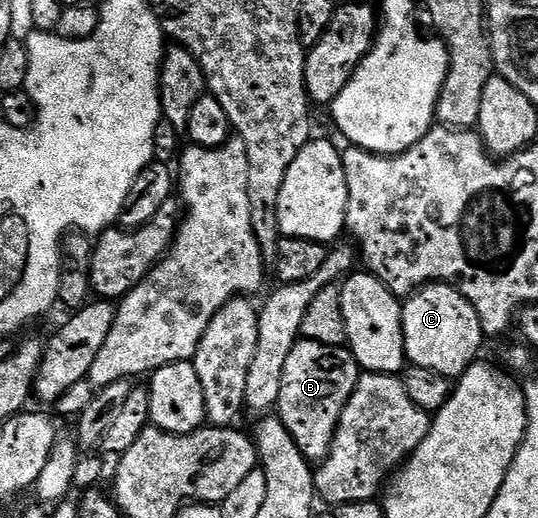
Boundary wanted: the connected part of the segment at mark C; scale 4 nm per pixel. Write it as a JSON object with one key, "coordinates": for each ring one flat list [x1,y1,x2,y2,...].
{"coordinates":[[429,283,403,303,403,336,407,363,433,369,447,379,458,380,469,365,480,358,485,336,483,326,470,301,447,283]]}

